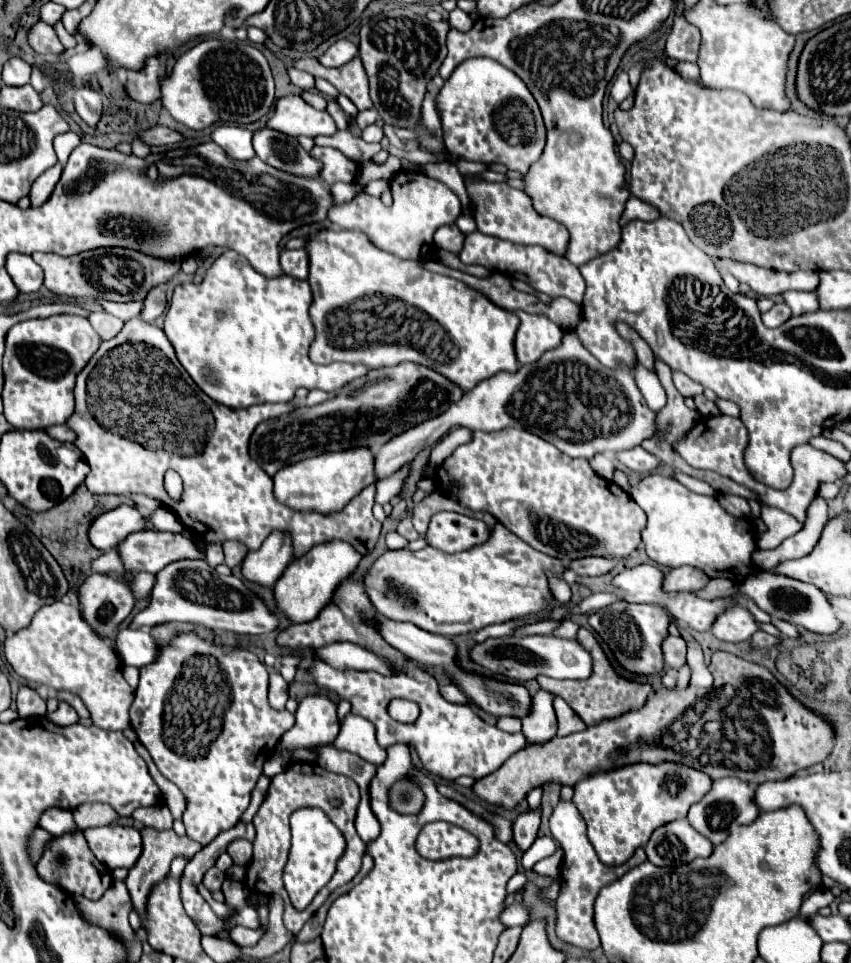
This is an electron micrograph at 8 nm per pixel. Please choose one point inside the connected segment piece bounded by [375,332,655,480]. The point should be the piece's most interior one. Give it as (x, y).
(567, 398)

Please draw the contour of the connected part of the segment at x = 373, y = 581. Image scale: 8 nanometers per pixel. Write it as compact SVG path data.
M497 524L495 532L489 536L485 544L477 544L475 548L469 548L459 554L445 554L429 546L417 552L405 548L387 550L375 560L375 564L367 572L365 590L381 616L387 616L389 620L395 622L411 622L425 632L457 636L457 634L469 634L471 630L481 630L489 624L503 624L545 612L553 600L547 572L563 576L567 570L569 568L557 558L551 558L531 548L513 532Z

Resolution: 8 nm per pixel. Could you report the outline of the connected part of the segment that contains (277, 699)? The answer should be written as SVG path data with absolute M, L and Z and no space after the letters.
M273 672L269 676L269 704L275 710L285 710L285 702L289 698L289 688L287 682L283 680L281 674Z

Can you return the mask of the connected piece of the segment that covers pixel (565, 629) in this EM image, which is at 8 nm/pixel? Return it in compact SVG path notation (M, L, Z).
M565 620L565 622L561 622L561 626L559 626L555 632L551 632L551 636L559 636L559 638L565 638L565 640L569 640L569 638L575 638L577 630L579 630L579 626L577 626L575 622L571 622L571 620Z

